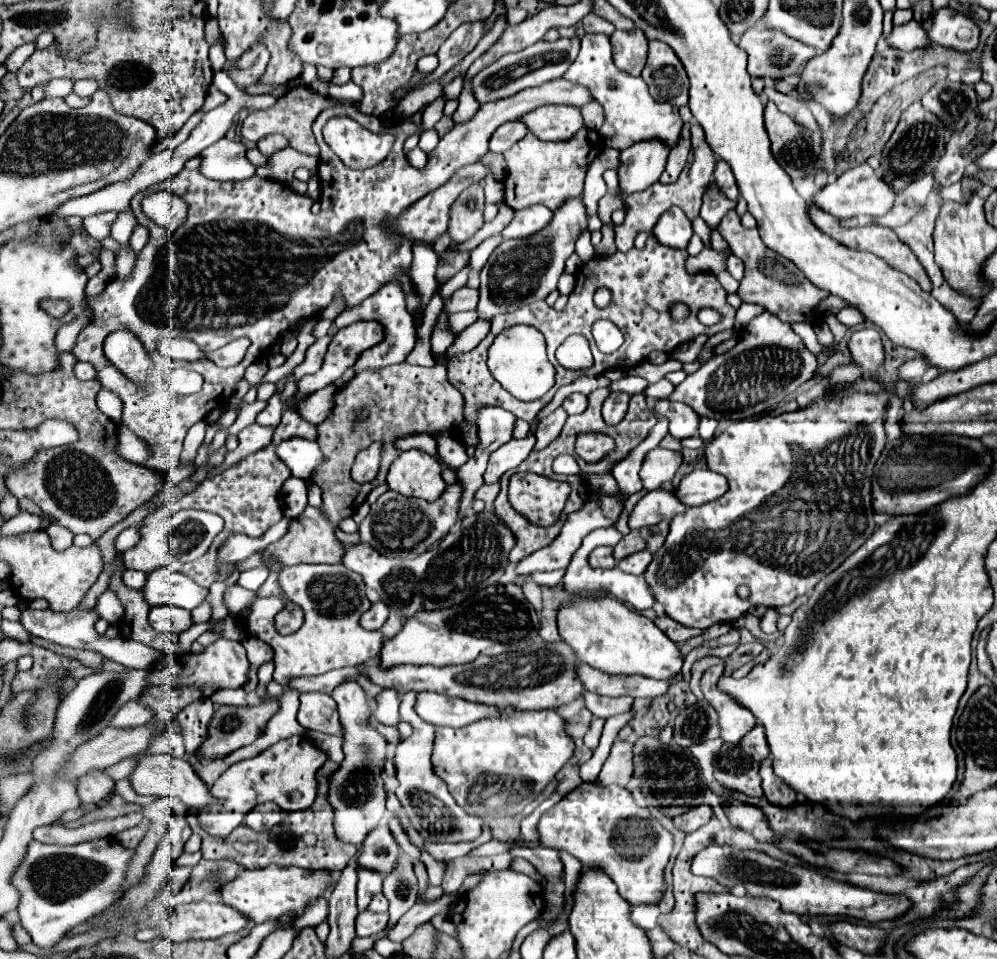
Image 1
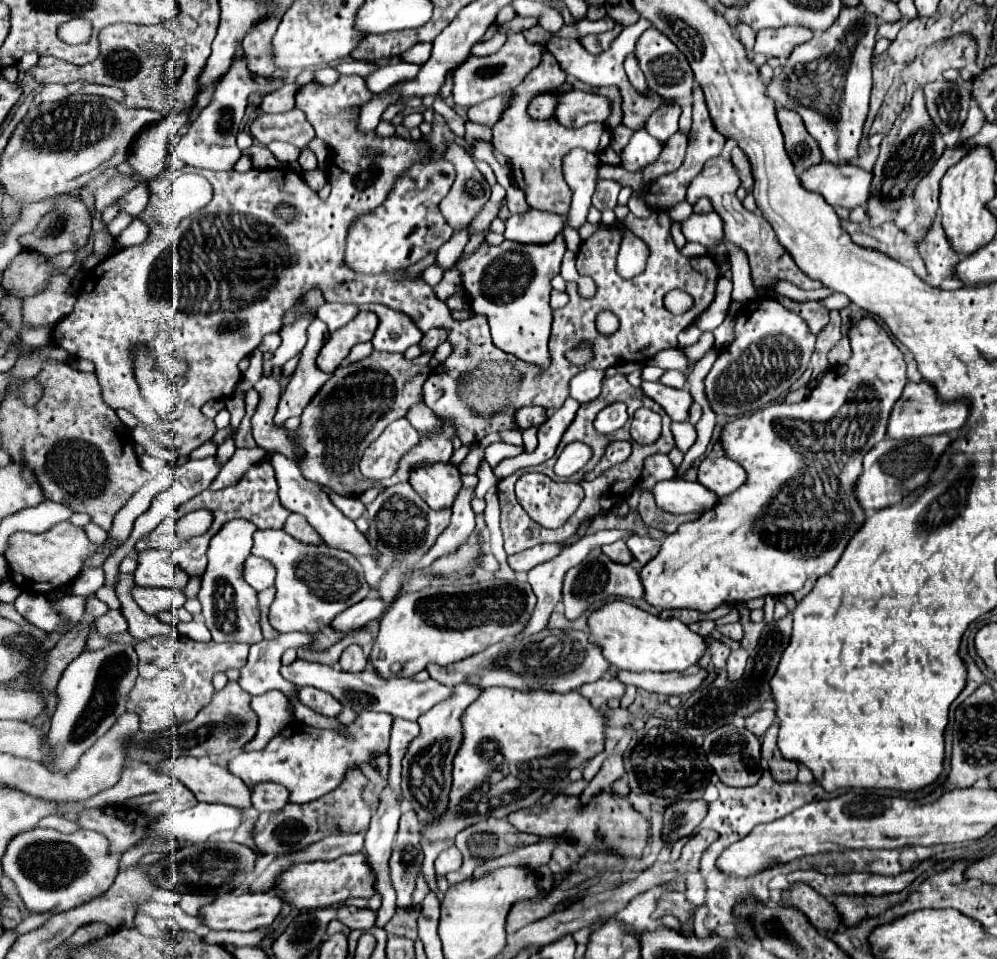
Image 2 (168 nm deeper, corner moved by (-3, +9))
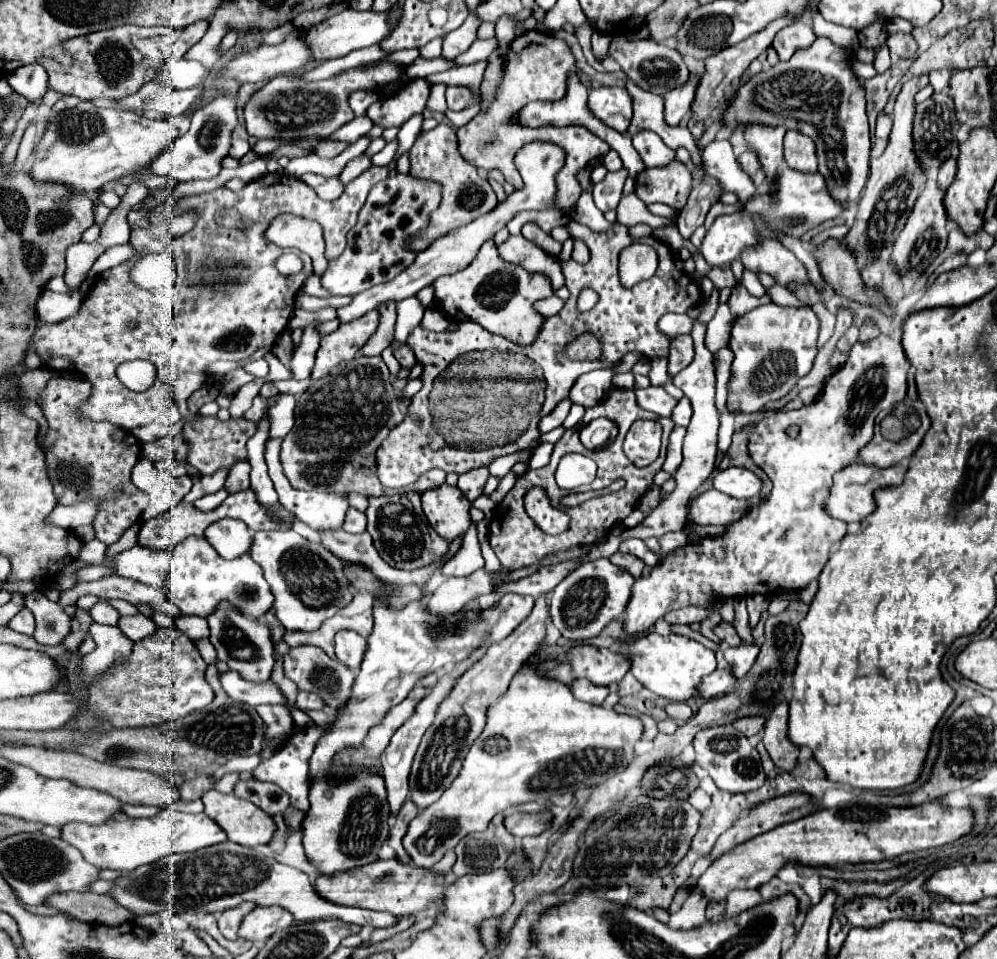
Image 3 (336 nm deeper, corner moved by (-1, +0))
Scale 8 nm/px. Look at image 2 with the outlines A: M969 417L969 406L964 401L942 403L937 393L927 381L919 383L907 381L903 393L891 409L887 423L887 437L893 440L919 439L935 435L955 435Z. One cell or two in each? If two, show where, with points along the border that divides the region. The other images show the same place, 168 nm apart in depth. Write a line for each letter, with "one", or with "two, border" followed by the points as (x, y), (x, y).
A: one

